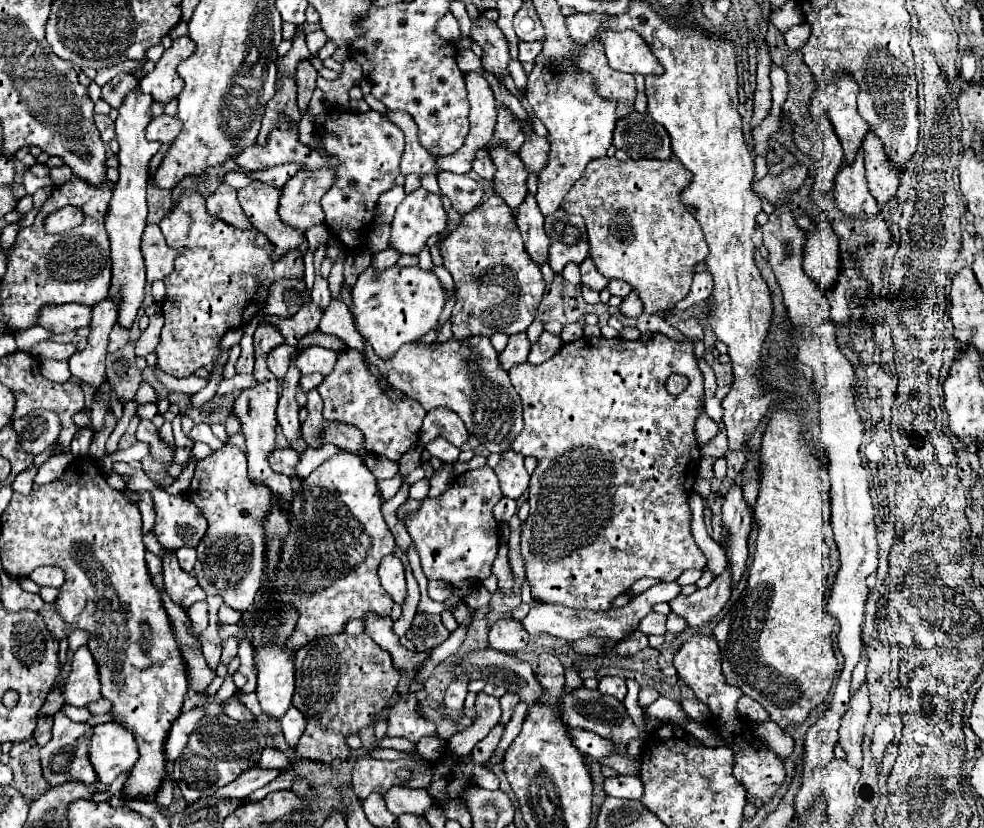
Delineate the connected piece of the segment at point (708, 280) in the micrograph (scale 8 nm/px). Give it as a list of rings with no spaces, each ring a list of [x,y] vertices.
[[[700,272],[694,276],[692,280],[692,288],[688,292],[688,296],[684,300],[680,300],[668,314],[676,314],[680,308],[690,308],[694,304],[700,304],[704,302],[712,292],[712,276],[708,272]]]

